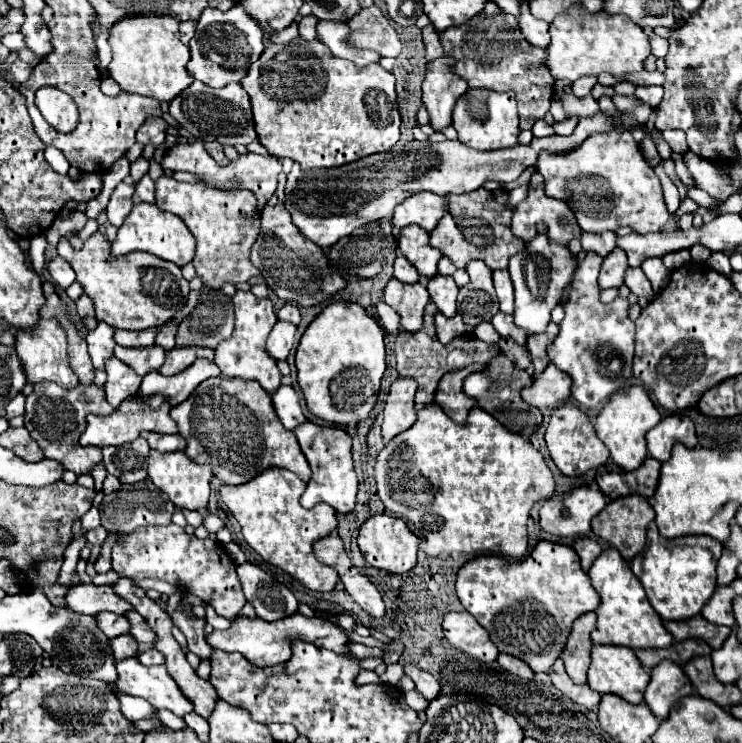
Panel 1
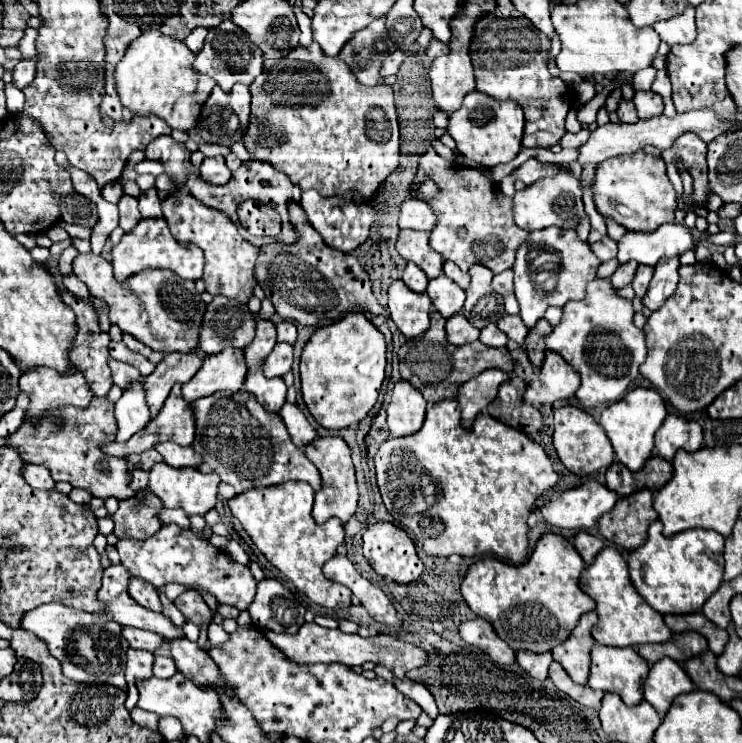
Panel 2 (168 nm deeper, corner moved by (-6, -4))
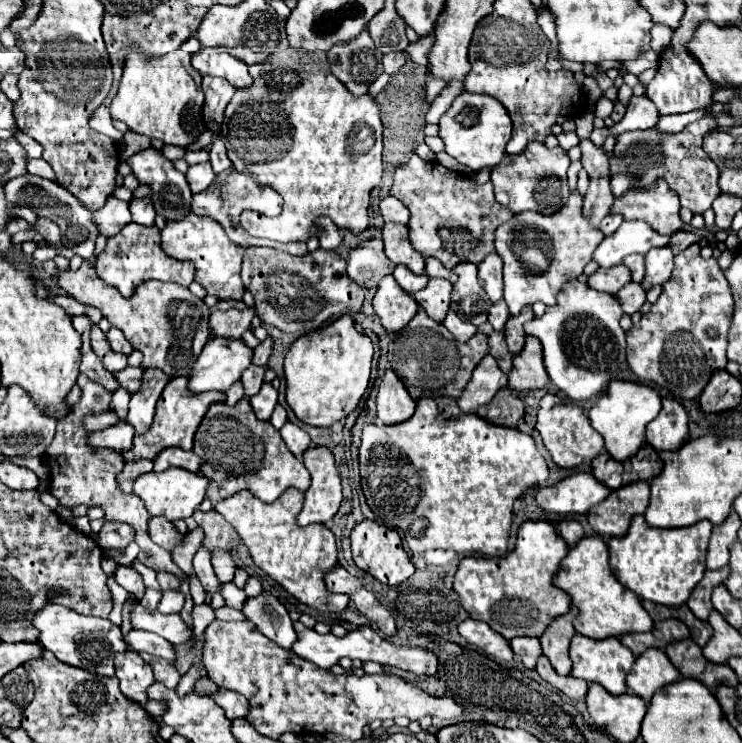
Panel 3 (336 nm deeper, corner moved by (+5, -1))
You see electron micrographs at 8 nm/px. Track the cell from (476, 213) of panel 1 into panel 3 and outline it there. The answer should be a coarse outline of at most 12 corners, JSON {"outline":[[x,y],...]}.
{"outline":[[417,155],[391,195],[413,249],[449,269],[493,253],[513,217],[491,183]]}

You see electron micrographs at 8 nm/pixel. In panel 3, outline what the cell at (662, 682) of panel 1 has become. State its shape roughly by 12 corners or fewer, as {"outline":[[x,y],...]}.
{"outline":[[665,651],[639,655],[625,679],[649,701],[681,673]]}

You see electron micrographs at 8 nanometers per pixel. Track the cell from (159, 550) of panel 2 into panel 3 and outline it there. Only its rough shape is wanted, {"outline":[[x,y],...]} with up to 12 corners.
{"outline":[[165,517],[149,519],[149,537],[173,549],[183,537]]}

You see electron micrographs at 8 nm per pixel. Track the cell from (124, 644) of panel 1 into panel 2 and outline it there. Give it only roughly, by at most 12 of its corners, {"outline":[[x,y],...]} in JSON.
{"outline":[[146,650],[126,652],[128,698],[126,708],[138,702],[136,682],[152,676],[154,654]]}

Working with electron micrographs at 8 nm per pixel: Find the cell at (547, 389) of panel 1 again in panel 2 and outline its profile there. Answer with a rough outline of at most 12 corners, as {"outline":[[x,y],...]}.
{"outline":[[546,352],[540,378],[524,402],[552,406],[576,394],[580,376]]}

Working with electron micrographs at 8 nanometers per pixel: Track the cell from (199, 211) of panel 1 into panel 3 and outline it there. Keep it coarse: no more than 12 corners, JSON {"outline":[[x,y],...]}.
{"outline":[[217,221],[167,223],[161,249],[195,265],[219,299],[241,299],[245,249]]}

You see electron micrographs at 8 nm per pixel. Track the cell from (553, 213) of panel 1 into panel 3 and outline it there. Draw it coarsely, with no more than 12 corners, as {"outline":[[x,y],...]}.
{"outline":[[529,143],[493,167],[513,213],[551,215],[569,197],[569,157]]}

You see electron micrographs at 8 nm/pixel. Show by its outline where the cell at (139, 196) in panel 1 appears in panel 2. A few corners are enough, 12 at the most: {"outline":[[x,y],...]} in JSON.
{"outline":[[158,190],[140,194],[144,218],[162,218]]}

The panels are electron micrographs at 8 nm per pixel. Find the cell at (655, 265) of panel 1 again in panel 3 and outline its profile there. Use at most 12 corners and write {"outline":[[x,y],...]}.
{"outline":[[669,247],[645,255],[643,287],[667,281],[673,271]]}

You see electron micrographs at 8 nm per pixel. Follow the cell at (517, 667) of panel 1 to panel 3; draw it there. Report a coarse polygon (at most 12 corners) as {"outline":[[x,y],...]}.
{"outline":[[515,637],[511,649],[527,669],[543,653],[539,639]]}

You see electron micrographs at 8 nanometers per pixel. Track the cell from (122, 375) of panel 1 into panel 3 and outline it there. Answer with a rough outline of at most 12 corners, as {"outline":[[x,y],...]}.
{"outline":[[125,421],[89,435],[91,447],[119,455],[133,447],[133,427]]}

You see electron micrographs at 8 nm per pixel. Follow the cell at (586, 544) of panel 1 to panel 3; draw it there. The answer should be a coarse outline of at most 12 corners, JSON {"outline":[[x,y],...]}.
{"outline":[[575,519],[559,523],[559,533],[573,547],[583,537]]}

